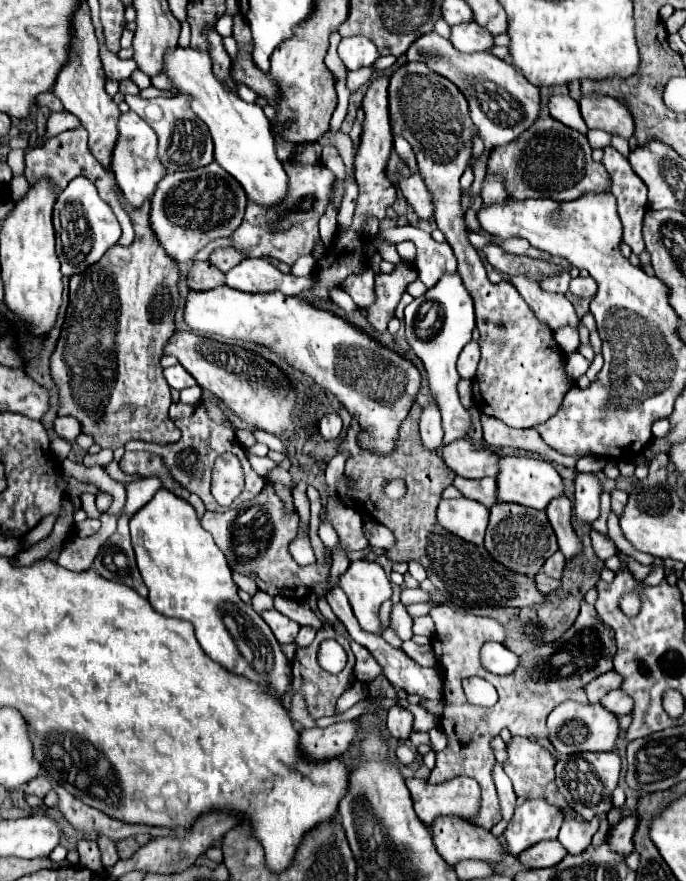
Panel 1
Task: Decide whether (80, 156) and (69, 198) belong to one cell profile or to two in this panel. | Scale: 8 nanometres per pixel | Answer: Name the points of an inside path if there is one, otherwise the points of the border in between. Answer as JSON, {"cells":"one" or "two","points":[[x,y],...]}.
{"cells":"two","points":[[59,192],[62,192],[70,184],[70,181],[74,180],[74,177],[87,177],[97,187],[100,197],[112,208],[118,223]]}

